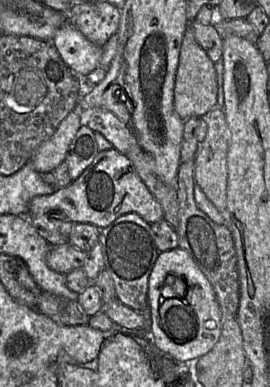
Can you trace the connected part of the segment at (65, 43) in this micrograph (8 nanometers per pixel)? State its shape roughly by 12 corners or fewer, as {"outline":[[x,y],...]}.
{"outline":[[70,21],[51,43],[64,63],[87,76],[100,64],[102,47]]}

